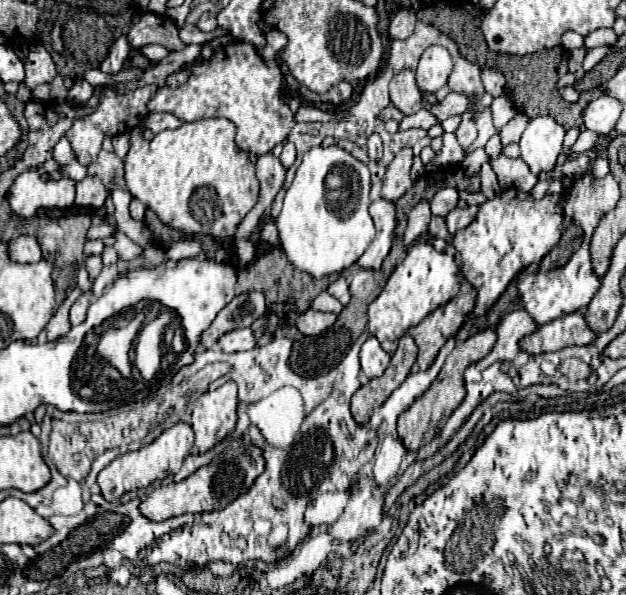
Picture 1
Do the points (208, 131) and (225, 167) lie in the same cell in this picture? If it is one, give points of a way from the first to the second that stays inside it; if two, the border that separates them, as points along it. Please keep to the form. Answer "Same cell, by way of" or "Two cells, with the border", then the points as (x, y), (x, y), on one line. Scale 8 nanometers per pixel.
Same cell, by way of (211, 149)

